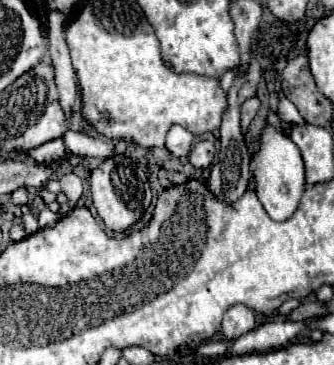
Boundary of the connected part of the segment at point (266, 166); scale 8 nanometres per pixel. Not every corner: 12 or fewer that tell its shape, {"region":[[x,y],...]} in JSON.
{"region":[[271,125],[251,161],[257,197],[287,221],[305,191],[297,145]]}

